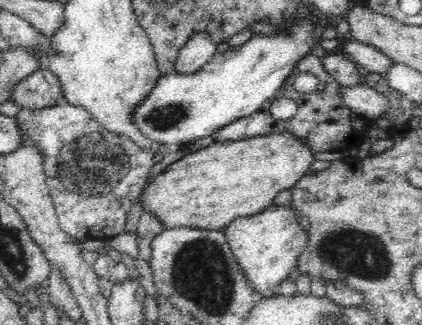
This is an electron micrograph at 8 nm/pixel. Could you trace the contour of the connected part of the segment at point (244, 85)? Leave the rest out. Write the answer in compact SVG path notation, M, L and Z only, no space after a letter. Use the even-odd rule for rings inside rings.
M300 18L270 36L254 34L240 47L229 47L222 53L217 52L200 72L185 73L184 75L172 72L161 77L147 98L136 107L135 123L139 125L139 129L144 135L148 136L150 140L159 141L160 144L182 146L190 141L194 142L196 139L210 136L223 126L258 111L262 104L270 100L284 86L297 68L296 64L310 55L314 46L316 46L314 22L308 18Z

